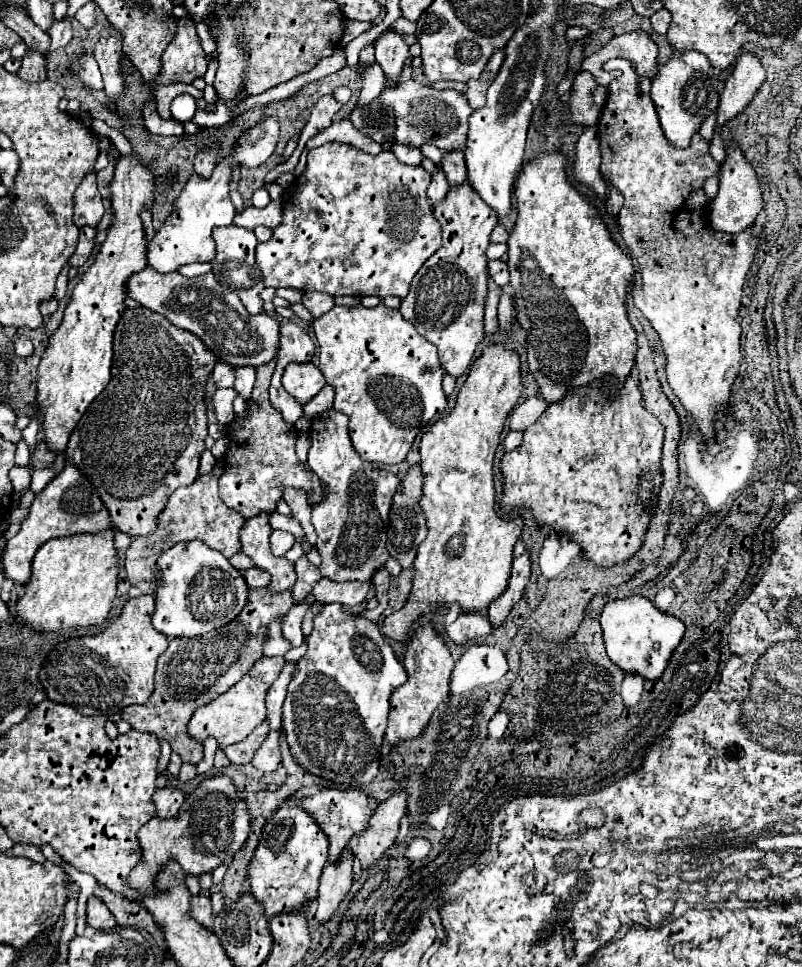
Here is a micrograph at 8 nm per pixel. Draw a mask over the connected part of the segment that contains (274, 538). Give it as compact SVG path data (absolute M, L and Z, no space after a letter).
M272 530L270 534L270 550L274 556L284 556L292 544L294 544L294 536L288 534L288 532L280 532L280 530Z

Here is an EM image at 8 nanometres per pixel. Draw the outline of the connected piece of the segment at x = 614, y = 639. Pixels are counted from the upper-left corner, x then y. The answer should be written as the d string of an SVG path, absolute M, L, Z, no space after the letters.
M644 596L610 600L602 610L600 624L604 630L604 644L610 660L622 670L640 674L648 680L658 680L662 676L672 650L684 636L684 622L668 612L660 612Z

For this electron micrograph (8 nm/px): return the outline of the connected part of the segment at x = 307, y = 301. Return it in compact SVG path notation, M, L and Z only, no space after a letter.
M306 292L302 304L310 310L312 318L318 318L334 308L334 296L326 296L324 292Z

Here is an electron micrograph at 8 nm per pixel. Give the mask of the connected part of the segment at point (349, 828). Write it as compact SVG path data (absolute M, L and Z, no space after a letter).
M322 788L314 796L308 796L302 800L302 808L306 808L322 826L330 840L330 858L328 862L334 862L340 858L340 852L346 848L350 836L362 832L368 828L368 820L372 816L372 808L368 802L368 796L362 790L336 790L336 788Z

